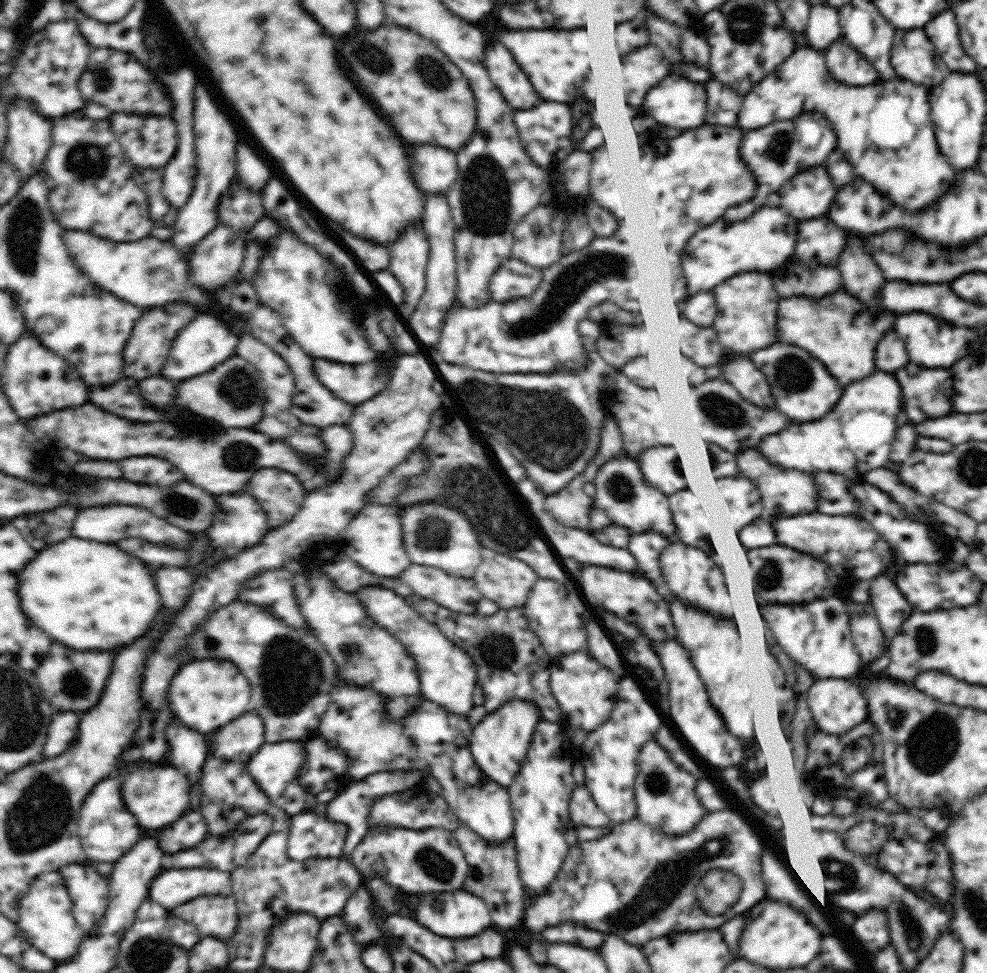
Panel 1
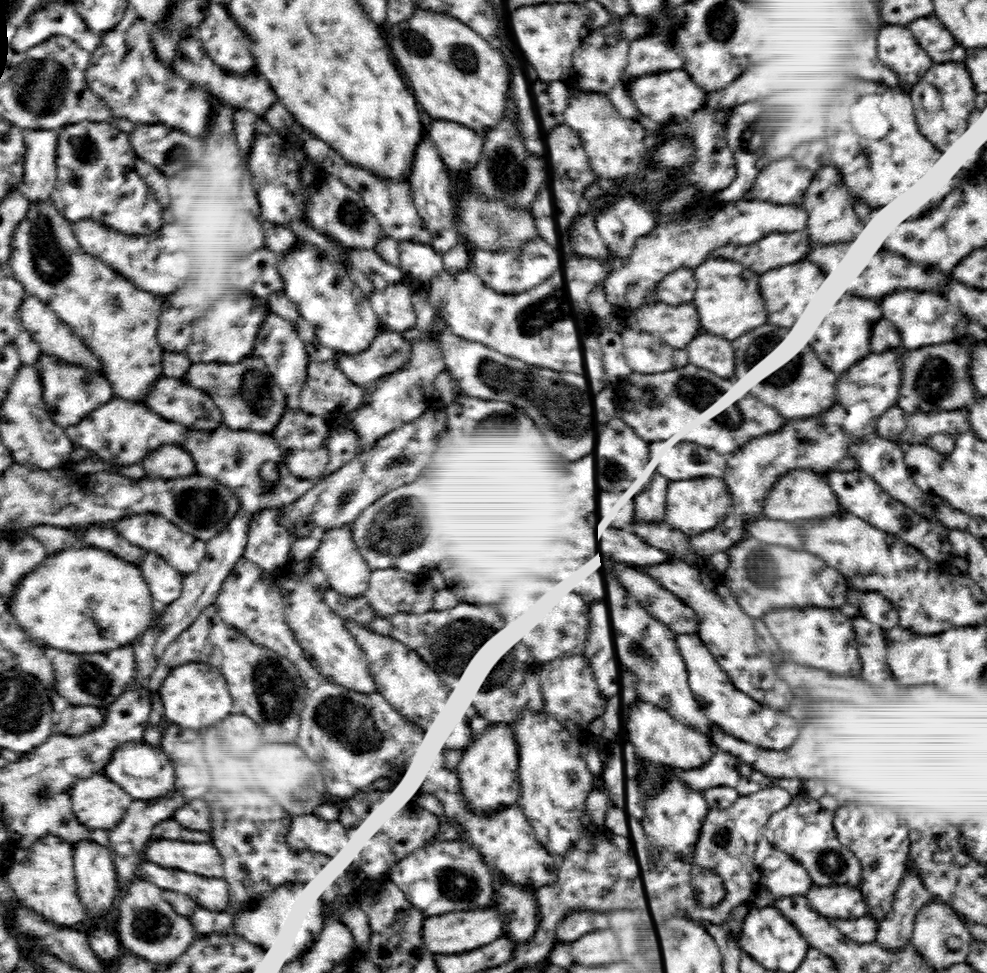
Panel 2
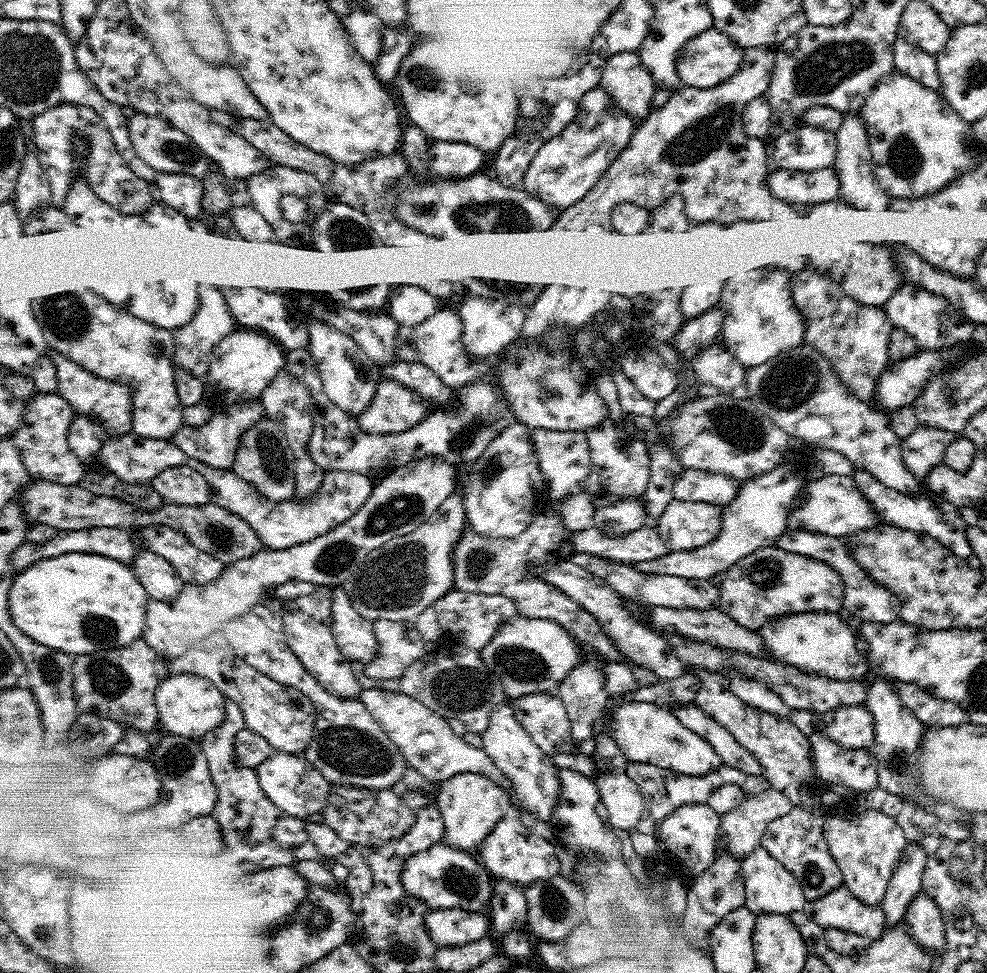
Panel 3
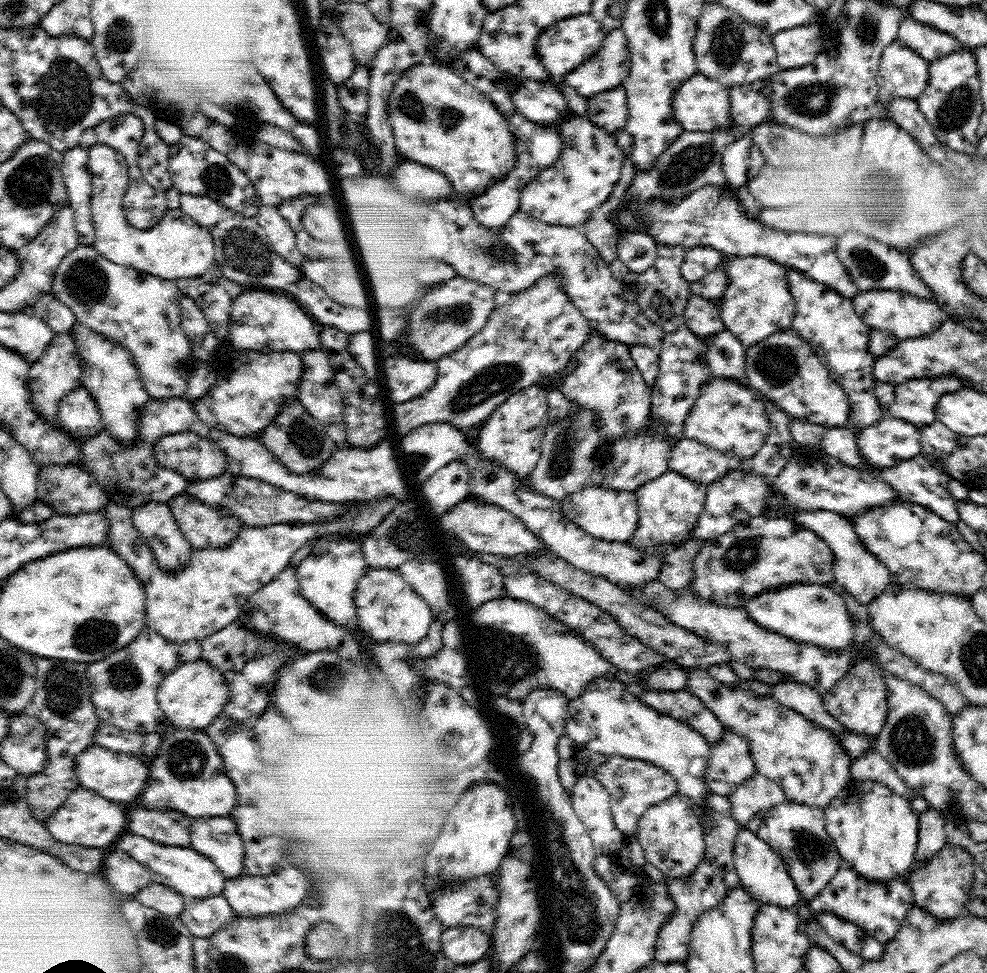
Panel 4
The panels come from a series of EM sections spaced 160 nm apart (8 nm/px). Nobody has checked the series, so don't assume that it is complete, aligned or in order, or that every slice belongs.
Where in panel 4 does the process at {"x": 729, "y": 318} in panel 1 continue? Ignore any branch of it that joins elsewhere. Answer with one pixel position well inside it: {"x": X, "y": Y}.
{"x": 758, "y": 302}

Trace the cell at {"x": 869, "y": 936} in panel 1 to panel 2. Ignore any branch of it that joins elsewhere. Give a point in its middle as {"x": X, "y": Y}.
{"x": 878, "y": 836}

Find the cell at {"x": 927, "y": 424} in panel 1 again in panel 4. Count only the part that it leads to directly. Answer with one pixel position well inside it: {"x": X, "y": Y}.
{"x": 893, "y": 440}

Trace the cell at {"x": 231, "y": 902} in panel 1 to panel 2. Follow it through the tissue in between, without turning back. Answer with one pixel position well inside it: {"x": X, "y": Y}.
{"x": 212, "y": 894}

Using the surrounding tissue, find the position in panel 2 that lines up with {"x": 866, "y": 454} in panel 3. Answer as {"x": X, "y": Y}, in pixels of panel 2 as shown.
{"x": 852, "y": 444}

